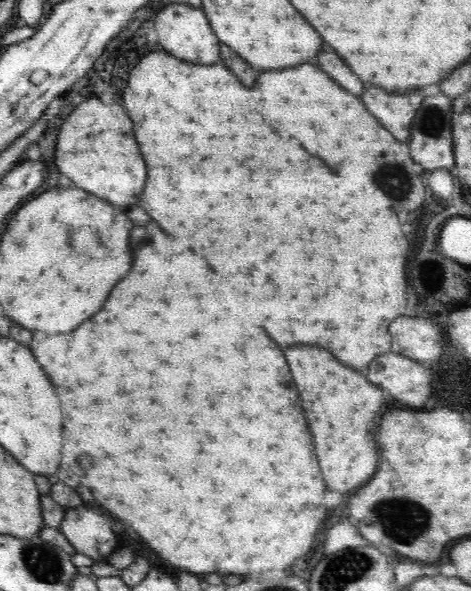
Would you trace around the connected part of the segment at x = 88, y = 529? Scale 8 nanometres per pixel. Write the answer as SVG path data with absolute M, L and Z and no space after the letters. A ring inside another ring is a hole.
M91 506L65 507L65 518L58 530L69 540L71 546L89 558L102 559L115 552L123 544L119 532L111 528L109 520L101 516Z

